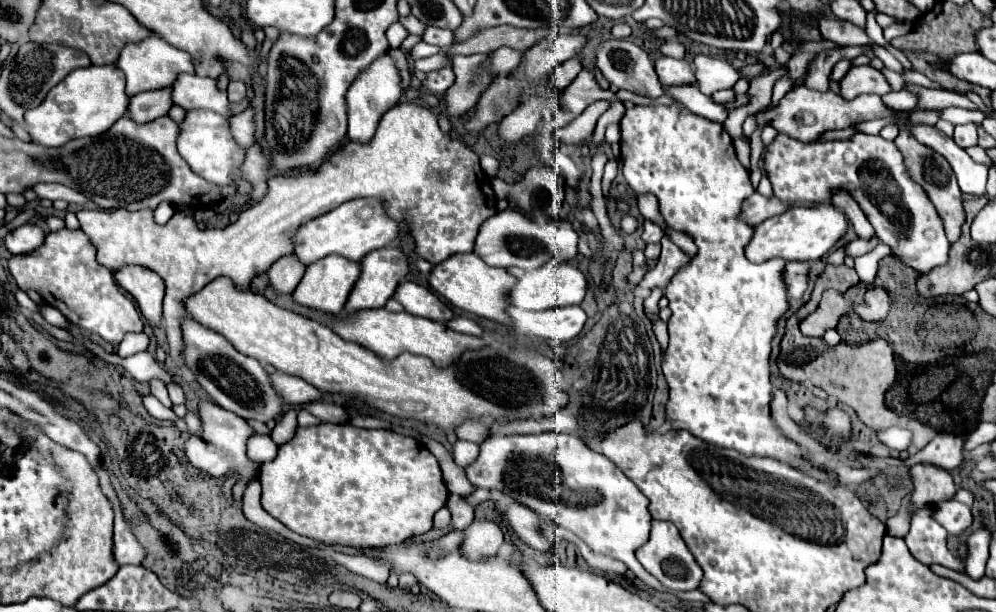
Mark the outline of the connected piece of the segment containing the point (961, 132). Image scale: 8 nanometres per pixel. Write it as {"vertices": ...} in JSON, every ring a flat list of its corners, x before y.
{"vertices":[[964,124,964,126,956,126,954,128,954,142,960,146,960,148,970,148,970,146,976,146,976,126,974,124]]}

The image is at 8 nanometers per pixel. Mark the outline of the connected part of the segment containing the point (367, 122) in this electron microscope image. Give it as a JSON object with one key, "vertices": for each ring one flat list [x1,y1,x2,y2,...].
{"vertices":[[384,54,382,58,378,58,374,64,370,64,368,70,364,70,348,88,346,94,346,104,348,104,348,140,350,142,358,142,358,144,368,144,374,136,374,130,378,126,378,120,382,118,382,114,392,108,398,98,400,98,402,90,400,90,400,78,398,78,398,70,394,66,394,60,390,58,390,54]]}

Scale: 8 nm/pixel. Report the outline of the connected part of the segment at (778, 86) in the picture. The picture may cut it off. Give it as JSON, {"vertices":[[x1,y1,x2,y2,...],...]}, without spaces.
{"vertices":[[784,74,780,80,776,80,774,84,774,94,772,94,772,106,776,106,776,102,790,90,796,86,796,78,792,74]]}

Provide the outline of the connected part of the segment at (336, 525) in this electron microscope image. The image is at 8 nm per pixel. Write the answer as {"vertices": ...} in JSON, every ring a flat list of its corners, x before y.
{"vertices":[[320,424,320,426,310,426,310,428,298,428,294,438,278,448,278,456,272,462,264,462,258,470,258,480,262,484,262,508,280,520,284,526,294,530,300,536,312,538,322,544,332,544,332,546,348,546,348,548,384,548,392,544,400,544,408,540,410,536,424,534,432,528,432,518,434,514,446,504,448,500,448,490,442,480,442,472,438,466,436,456,422,444,418,444,410,436,402,436,390,430,360,430,350,424]]}

